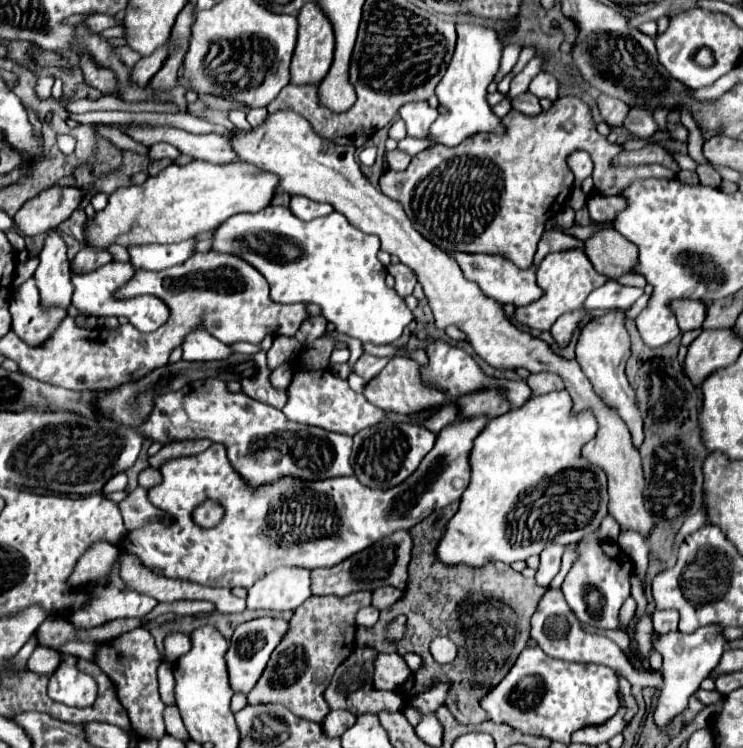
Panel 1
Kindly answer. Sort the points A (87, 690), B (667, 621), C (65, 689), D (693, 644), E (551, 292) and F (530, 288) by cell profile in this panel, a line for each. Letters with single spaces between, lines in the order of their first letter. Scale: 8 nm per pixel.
A C
B
D
E
F

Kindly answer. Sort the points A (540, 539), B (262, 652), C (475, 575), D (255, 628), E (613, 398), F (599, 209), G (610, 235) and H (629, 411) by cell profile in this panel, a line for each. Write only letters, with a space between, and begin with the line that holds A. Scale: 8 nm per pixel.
A
B D
C
E H
F
G

